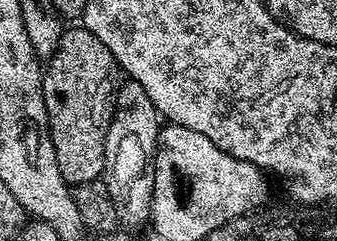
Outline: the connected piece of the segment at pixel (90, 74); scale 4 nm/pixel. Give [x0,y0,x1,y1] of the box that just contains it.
[42,26,117,186]

